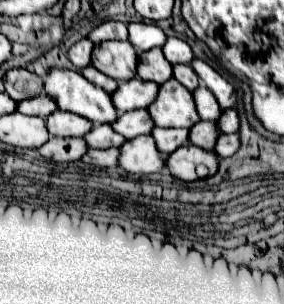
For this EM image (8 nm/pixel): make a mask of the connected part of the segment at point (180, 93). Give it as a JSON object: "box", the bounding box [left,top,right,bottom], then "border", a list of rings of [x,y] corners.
{"box":[149,78,201,128],"border":[[[175,78],[161,84],[157,100],[149,106],[149,114],[161,128],[191,128],[201,120],[193,94]]]}

